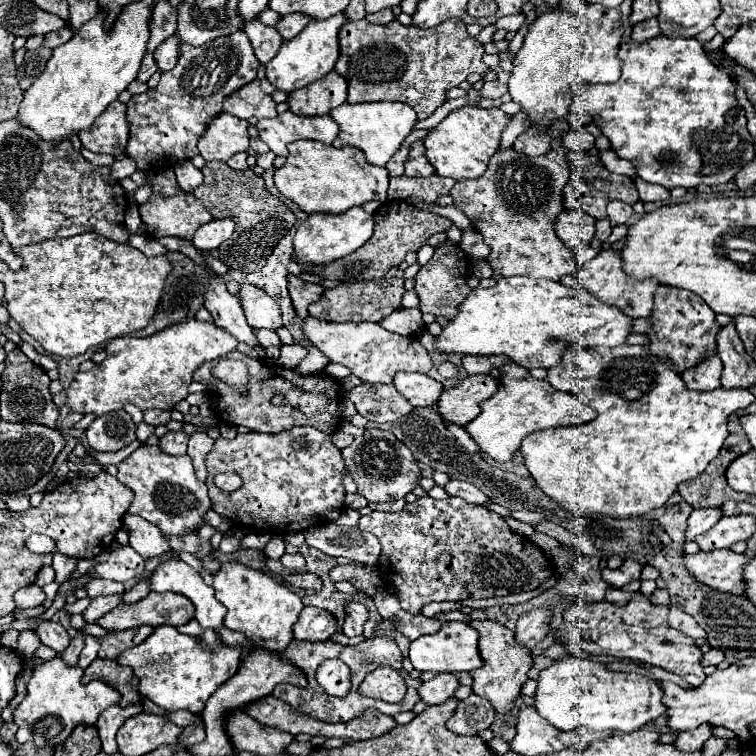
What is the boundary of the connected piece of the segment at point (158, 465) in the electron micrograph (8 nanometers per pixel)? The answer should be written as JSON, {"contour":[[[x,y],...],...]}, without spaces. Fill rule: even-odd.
{"contour":[[[142,444],[126,460],[118,464],[116,478],[134,490],[134,502],[130,506],[130,512],[156,524],[162,530],[162,534],[168,536],[198,534],[200,528],[206,526],[204,516],[212,508],[212,500],[208,498],[206,484],[196,478],[188,454],[170,456],[162,452],[160,446]]]}

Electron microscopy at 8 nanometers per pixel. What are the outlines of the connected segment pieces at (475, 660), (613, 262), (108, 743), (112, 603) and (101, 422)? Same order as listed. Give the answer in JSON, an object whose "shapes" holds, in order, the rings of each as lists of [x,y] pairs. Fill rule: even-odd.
{"shapes":[[[[446,622],[438,634],[428,634],[410,644],[410,662],[418,672],[472,672],[482,666],[478,632],[464,622]]],[[[614,248],[602,250],[594,260],[584,264],[576,274],[566,276],[560,282],[574,286],[574,288],[586,288],[586,292],[592,292],[606,304],[618,304],[618,308],[630,312],[630,316],[634,316],[634,318],[650,316],[652,306],[654,306],[654,292],[658,288],[658,280],[652,280],[652,278],[638,280],[638,278],[628,276],[622,270],[622,252],[614,250]]],[[[132,704],[128,708],[114,706],[114,708],[108,708],[106,712],[102,712],[102,716],[96,722],[100,740],[102,740],[102,752],[106,752],[106,754],[116,754],[118,752],[116,732],[126,722],[126,718],[136,716],[138,712],[142,712],[142,704]]],[[[98,596],[92,600],[92,604],[84,610],[84,620],[88,624],[94,624],[98,618],[102,618],[104,614],[108,614],[112,608],[116,608],[120,604],[122,596]]],[[[126,410],[108,412],[106,416],[96,418],[88,430],[86,438],[92,450],[114,452],[136,440],[136,426]]]]}

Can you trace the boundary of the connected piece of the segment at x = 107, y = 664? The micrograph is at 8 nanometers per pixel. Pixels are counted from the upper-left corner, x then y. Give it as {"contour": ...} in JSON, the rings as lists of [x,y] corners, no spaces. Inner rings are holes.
{"contour":[[[96,658],[82,676],[82,684],[92,682],[92,680],[104,680],[106,684],[110,684],[112,688],[120,690],[120,684],[130,684],[134,680],[132,670],[120,666],[116,660],[104,660],[104,658]]]}

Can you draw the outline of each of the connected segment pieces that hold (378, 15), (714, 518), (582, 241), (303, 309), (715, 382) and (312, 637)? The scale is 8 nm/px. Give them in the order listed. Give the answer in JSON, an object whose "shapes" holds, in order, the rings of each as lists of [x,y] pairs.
{"shapes":[[[[390,8],[383,9],[381,11],[367,14],[366,19],[373,24],[387,24],[388,22],[395,19],[395,16]]],[[[700,508],[700,510],[692,510],[692,514],[688,518],[686,540],[694,540],[696,536],[708,532],[720,518],[722,518],[720,508]]],[[[582,210],[560,212],[554,228],[558,238],[570,252],[588,248],[592,238],[596,236],[596,220]]],[[[288,274],[288,290],[290,290],[290,298],[292,298],[294,308],[300,318],[306,318],[308,306],[314,304],[316,300],[320,300],[320,296],[324,294],[324,288],[320,284],[304,282],[294,274]]],[[[708,354],[698,362],[696,366],[682,372],[682,380],[688,388],[694,390],[714,390],[720,386],[720,374],[722,374],[722,360],[718,354]]],[[[304,606],[294,624],[294,638],[308,642],[324,642],[336,634],[336,616],[316,606]]]]}

